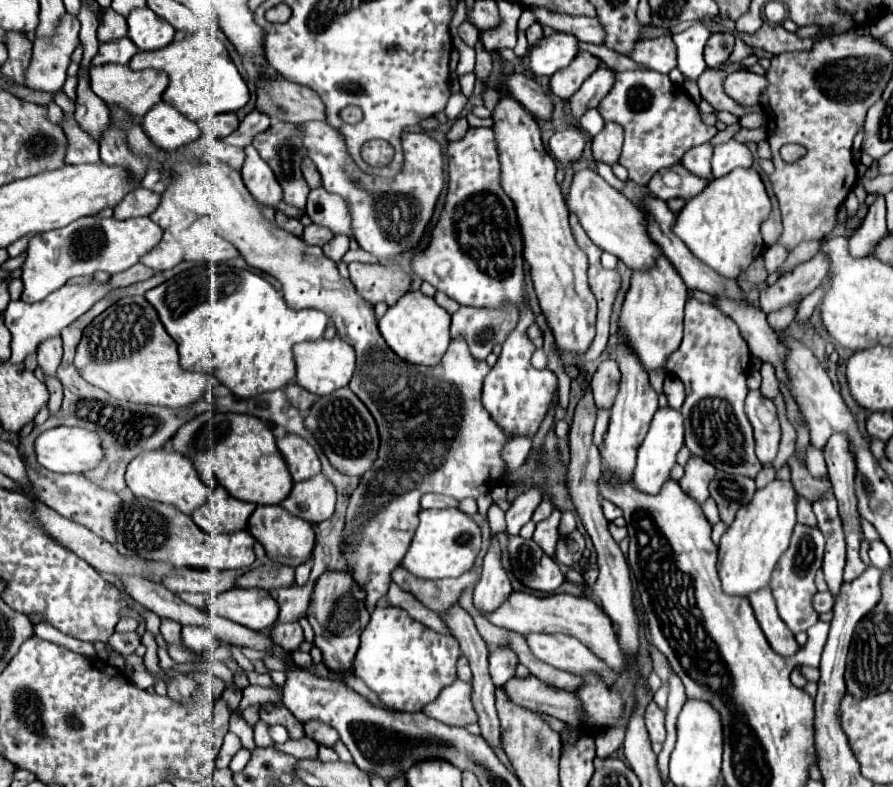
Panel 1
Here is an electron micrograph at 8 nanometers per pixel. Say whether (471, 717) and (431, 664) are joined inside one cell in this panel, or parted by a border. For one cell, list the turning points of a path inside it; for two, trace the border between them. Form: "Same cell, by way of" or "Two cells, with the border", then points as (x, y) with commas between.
Two cells, with the border (422, 712), (426, 705), (429, 705), (438, 697), (444, 687), (451, 685), (457, 678)

